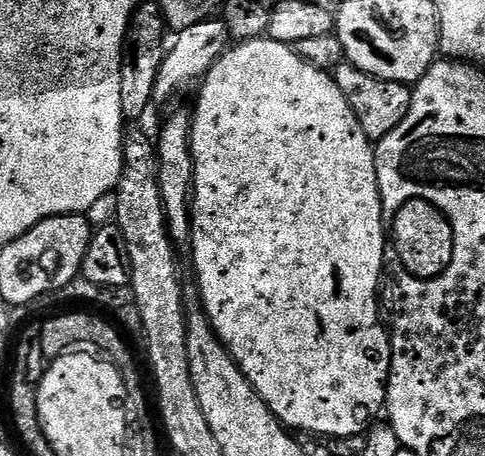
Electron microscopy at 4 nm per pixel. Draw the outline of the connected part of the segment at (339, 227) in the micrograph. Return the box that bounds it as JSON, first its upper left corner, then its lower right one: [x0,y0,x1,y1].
[190,37,392,439]

